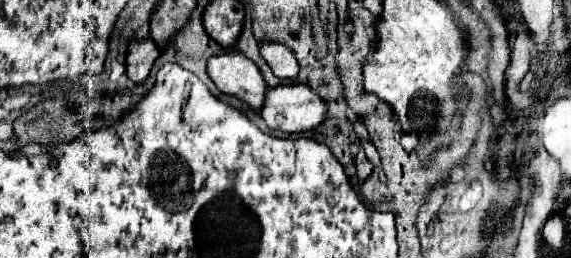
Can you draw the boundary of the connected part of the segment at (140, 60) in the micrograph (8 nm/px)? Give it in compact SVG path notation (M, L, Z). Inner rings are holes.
M152 38L130 42L128 56L126 56L128 78L134 80L134 82L144 82L158 56L160 56L160 50L158 50L158 46L154 44Z

